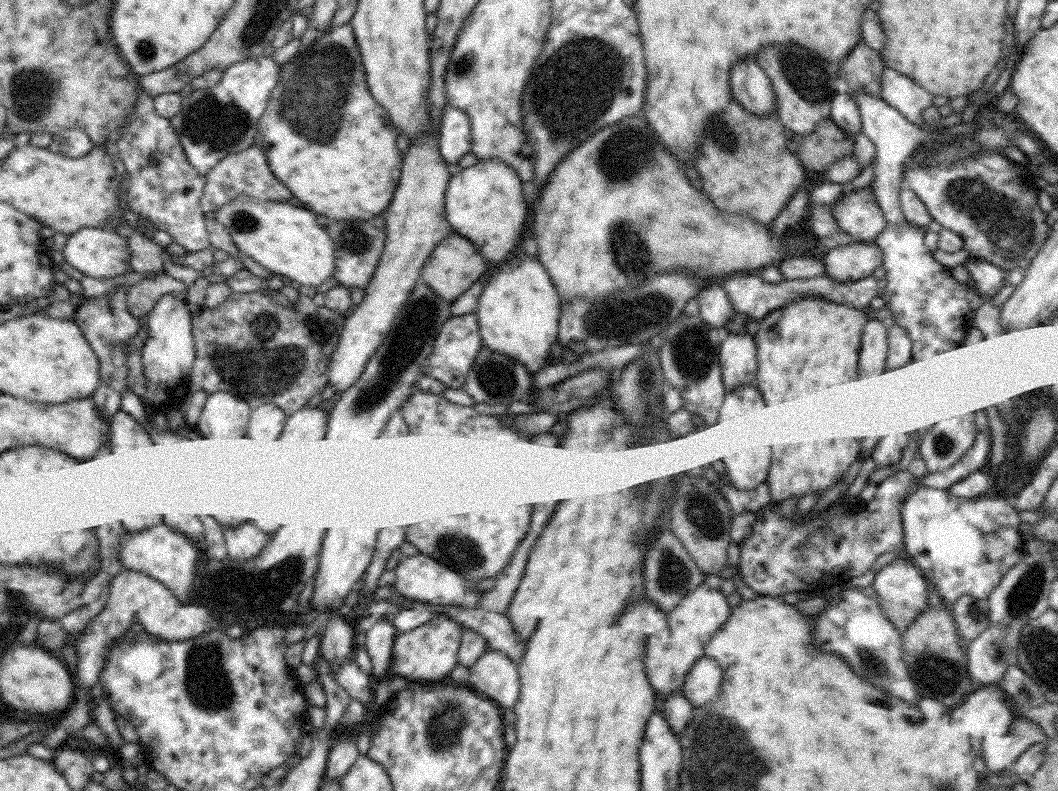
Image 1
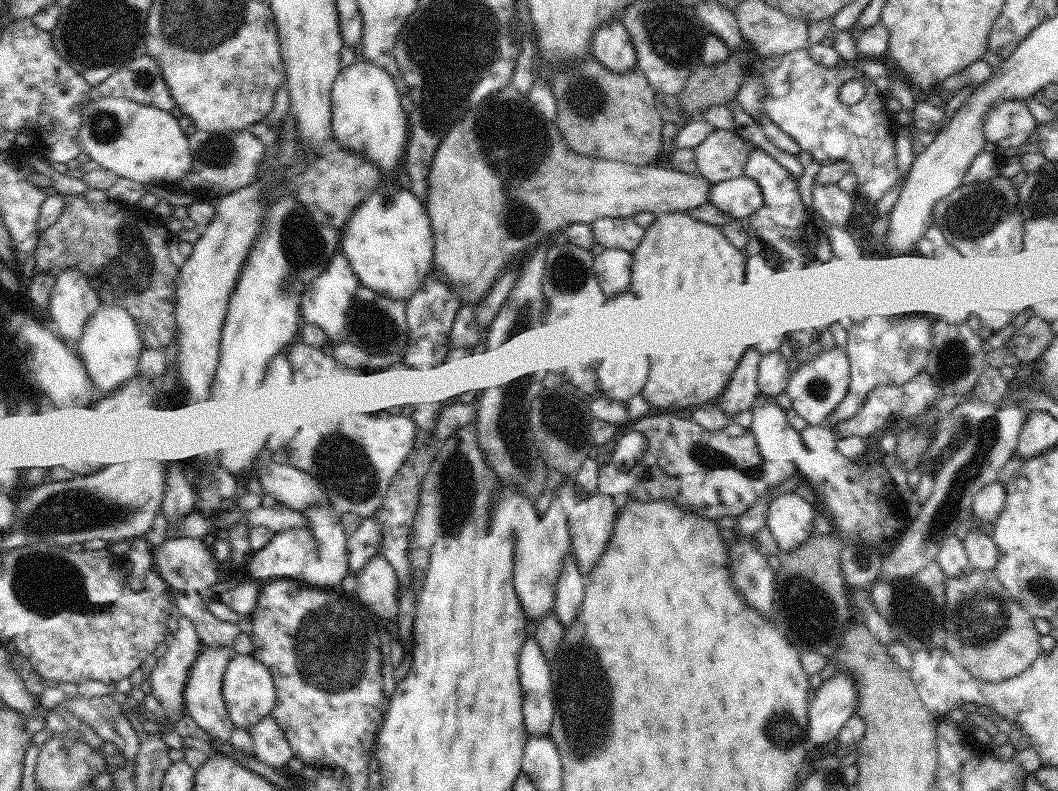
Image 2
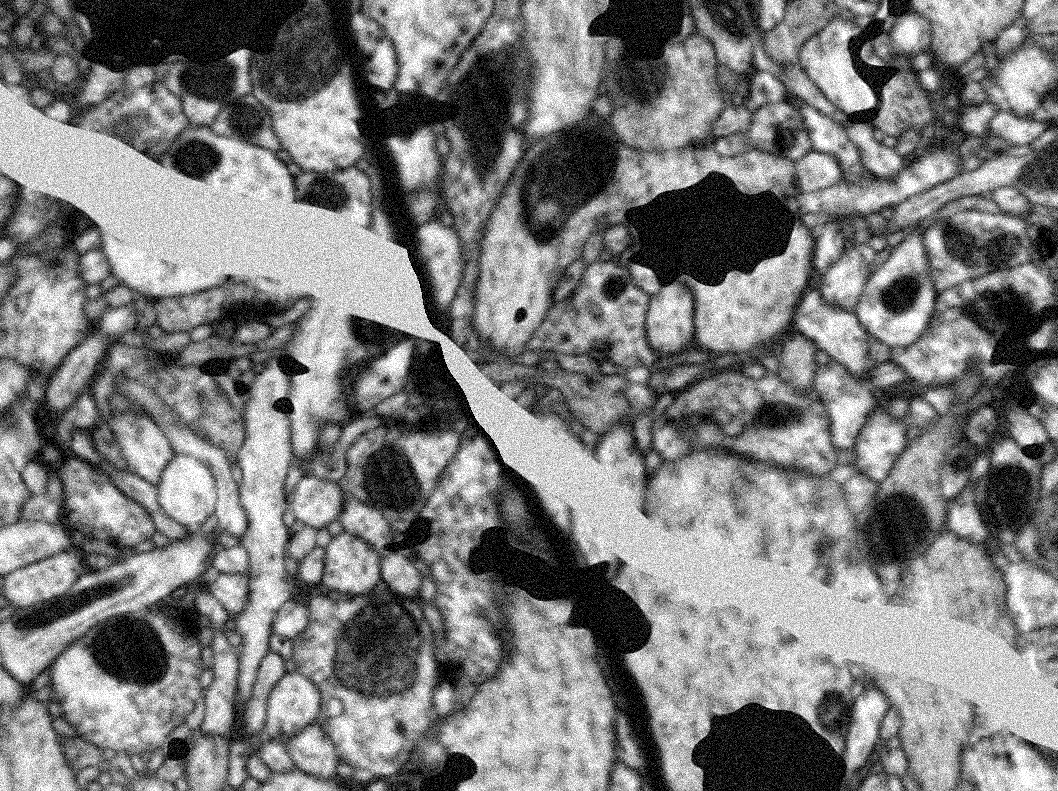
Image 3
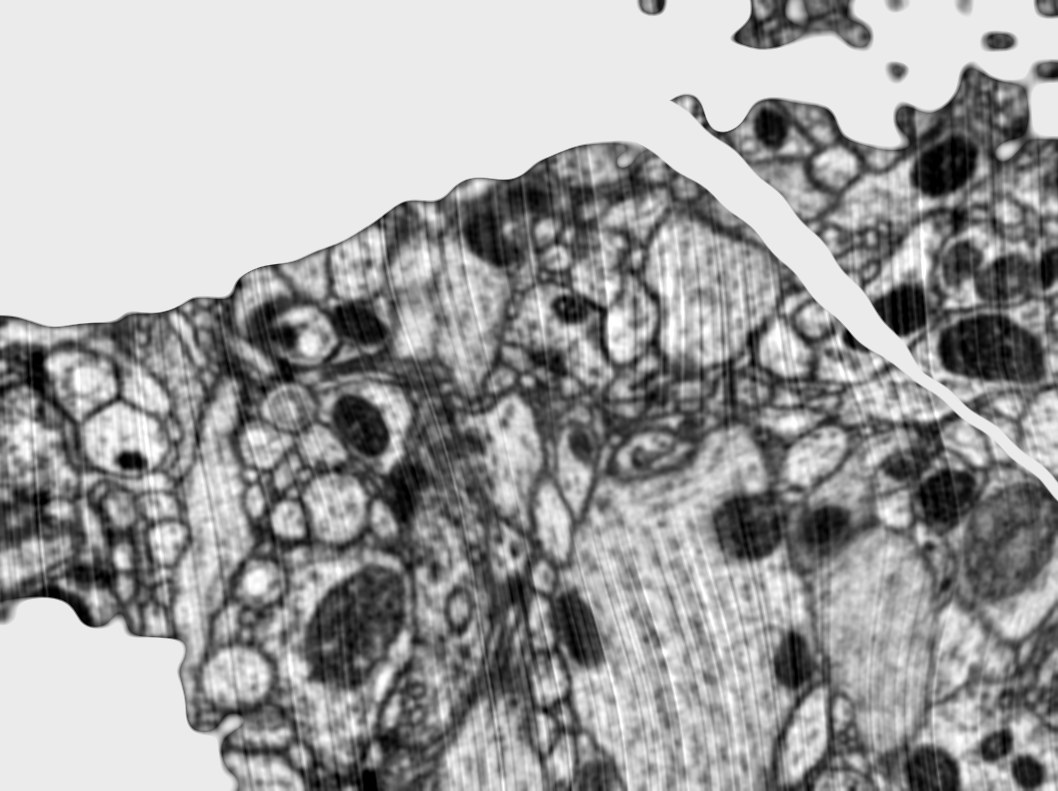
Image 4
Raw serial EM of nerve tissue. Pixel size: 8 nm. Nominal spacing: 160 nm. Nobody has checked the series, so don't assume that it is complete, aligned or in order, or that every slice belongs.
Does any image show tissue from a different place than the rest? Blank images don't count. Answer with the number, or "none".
none

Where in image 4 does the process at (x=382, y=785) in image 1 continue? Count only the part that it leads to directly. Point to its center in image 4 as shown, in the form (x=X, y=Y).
(x=237, y=679)

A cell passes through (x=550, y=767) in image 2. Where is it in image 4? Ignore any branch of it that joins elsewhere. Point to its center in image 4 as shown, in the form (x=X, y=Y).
(x=550, y=681)

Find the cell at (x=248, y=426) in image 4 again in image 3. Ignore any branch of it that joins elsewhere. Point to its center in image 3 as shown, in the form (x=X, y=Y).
(x=315, y=502)

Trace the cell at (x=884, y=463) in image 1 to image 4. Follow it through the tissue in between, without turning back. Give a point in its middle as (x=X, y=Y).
(x=815, y=320)

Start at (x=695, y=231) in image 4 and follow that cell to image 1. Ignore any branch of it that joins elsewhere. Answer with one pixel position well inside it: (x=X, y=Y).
(x=808, y=354)

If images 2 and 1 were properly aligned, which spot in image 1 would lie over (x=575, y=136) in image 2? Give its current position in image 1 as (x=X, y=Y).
(x=698, y=168)

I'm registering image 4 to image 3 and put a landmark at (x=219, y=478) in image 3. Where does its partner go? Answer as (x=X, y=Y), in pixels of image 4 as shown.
(x=170, y=427)

